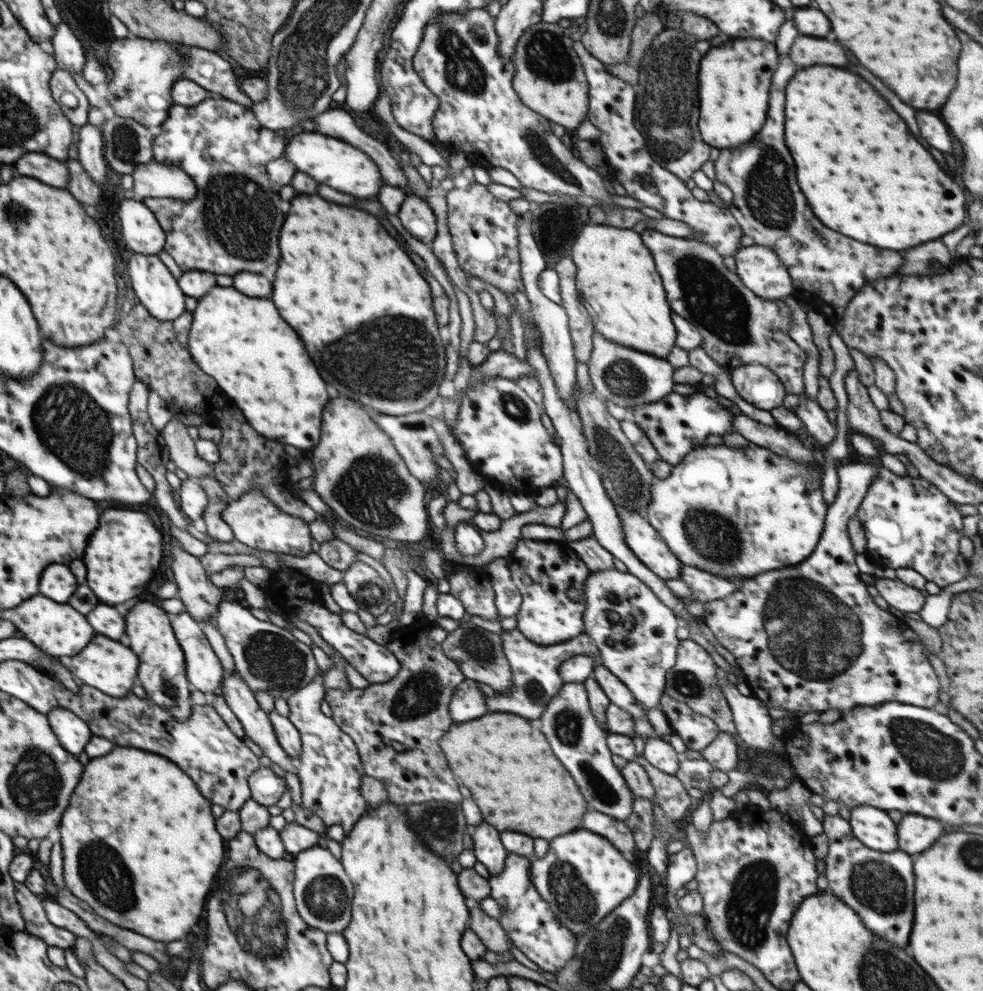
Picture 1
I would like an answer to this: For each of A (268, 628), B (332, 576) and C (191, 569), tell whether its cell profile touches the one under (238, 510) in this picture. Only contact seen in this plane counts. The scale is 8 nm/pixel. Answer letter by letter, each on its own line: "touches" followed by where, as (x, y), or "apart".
A: apart
B: touches (296, 555)
C: apart

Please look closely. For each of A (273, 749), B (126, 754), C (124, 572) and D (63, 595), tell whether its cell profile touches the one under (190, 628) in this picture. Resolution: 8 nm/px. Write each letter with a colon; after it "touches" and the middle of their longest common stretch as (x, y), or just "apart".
A: touches (220, 682)
B: apart
C: apart
D: apart

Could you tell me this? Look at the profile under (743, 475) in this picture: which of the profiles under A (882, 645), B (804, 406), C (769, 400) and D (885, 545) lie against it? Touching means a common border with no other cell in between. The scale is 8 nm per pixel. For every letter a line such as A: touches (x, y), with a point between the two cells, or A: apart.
A: touches (793, 564)
B: apart
C: apart
D: apart

